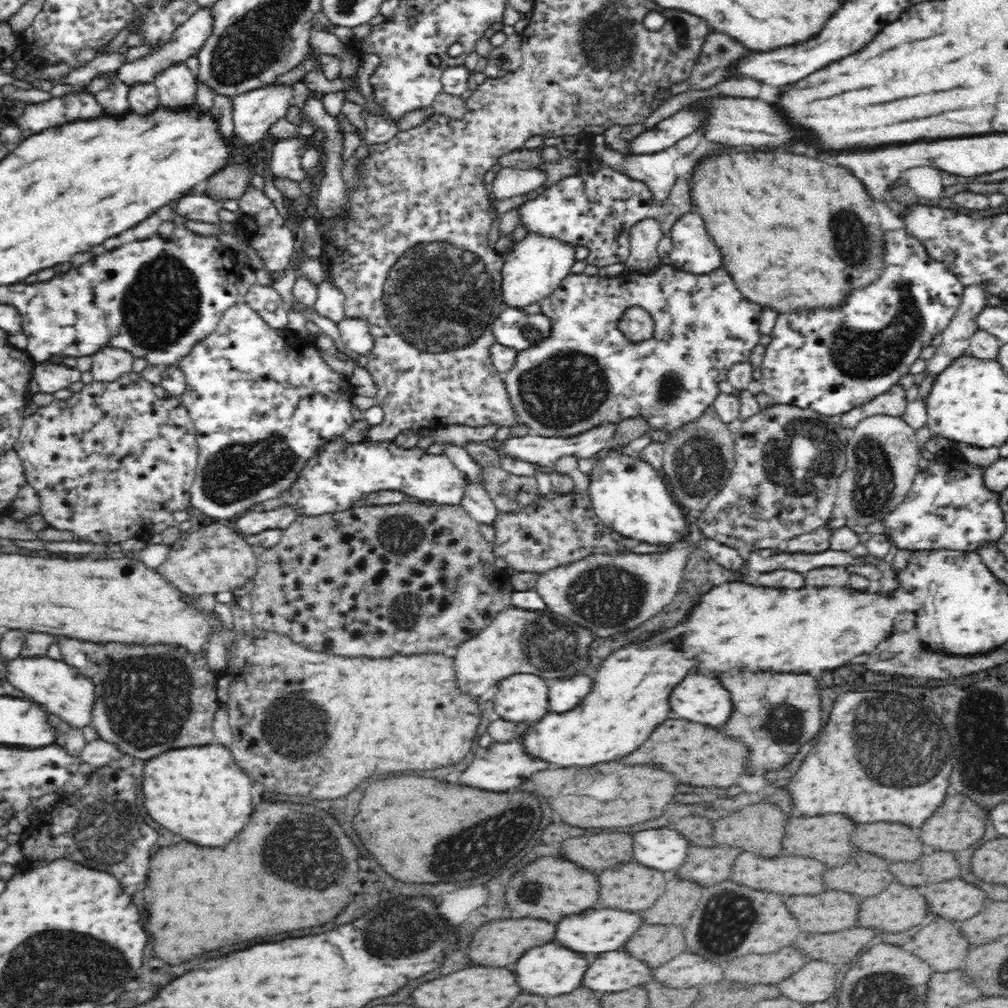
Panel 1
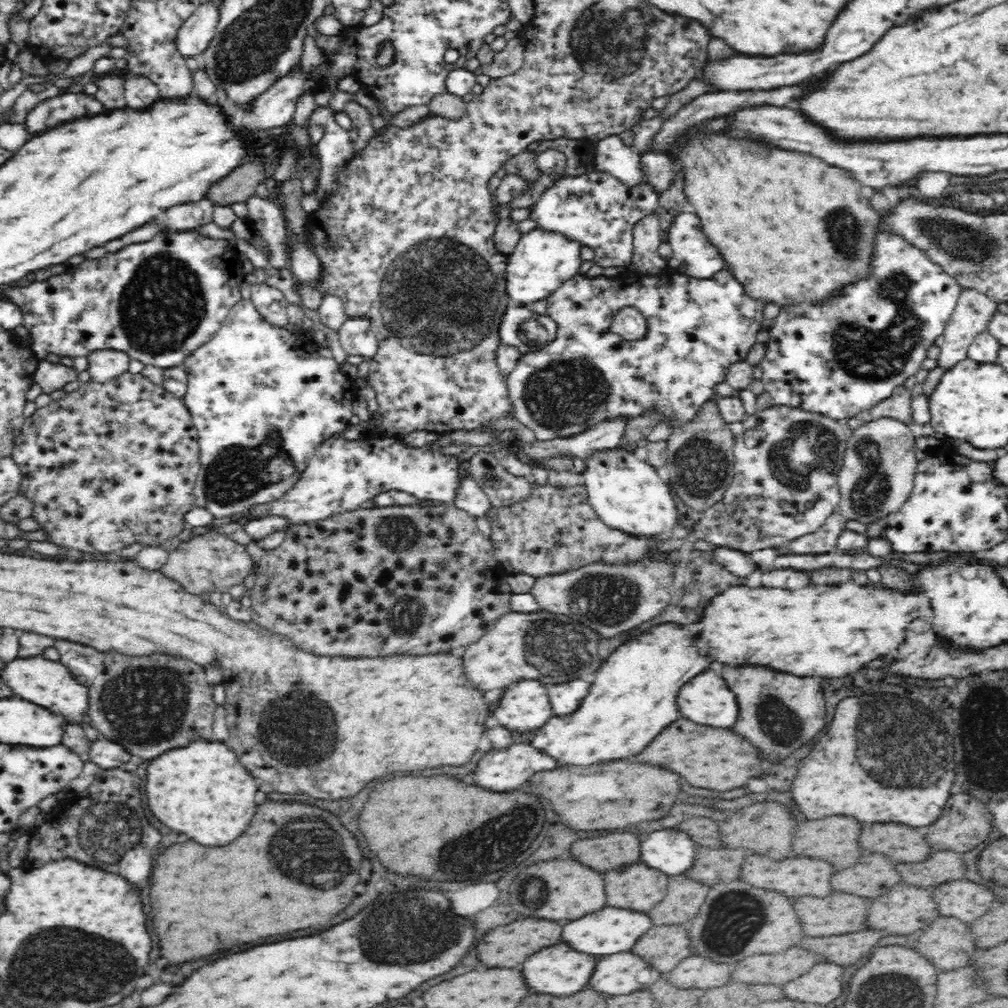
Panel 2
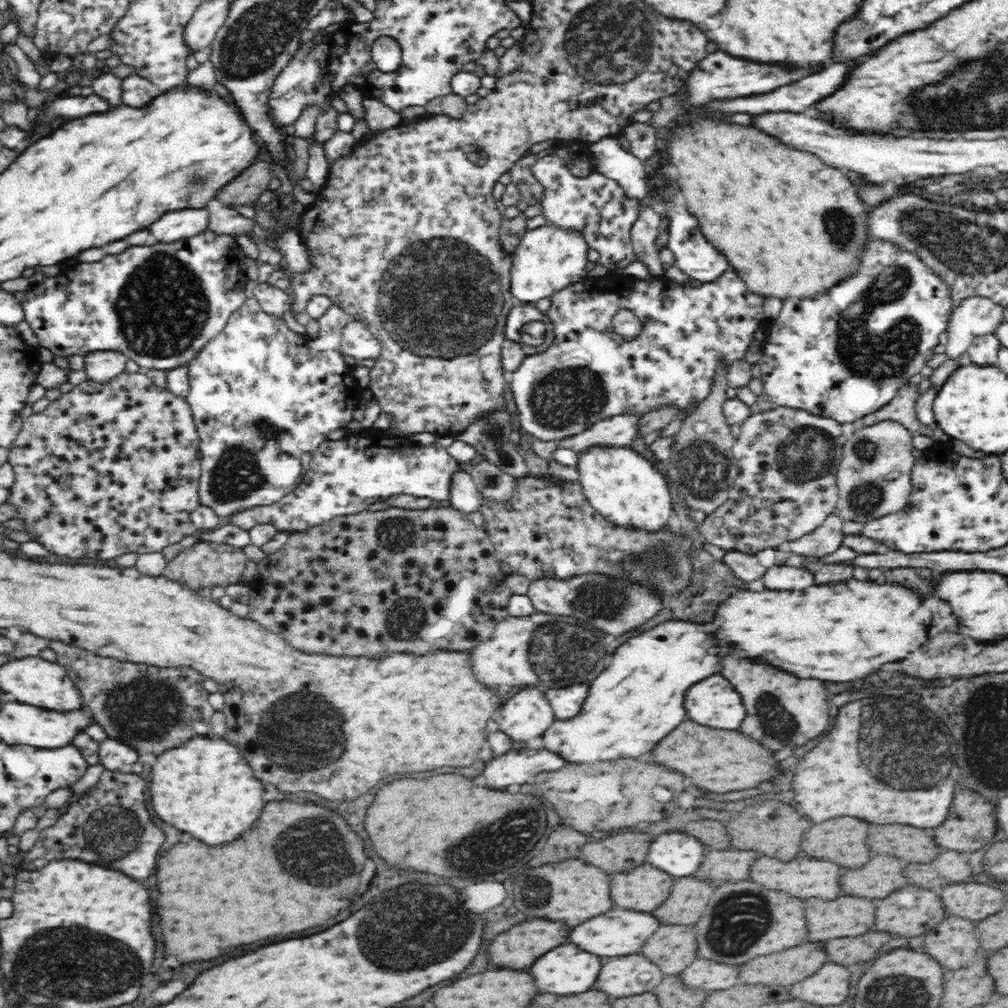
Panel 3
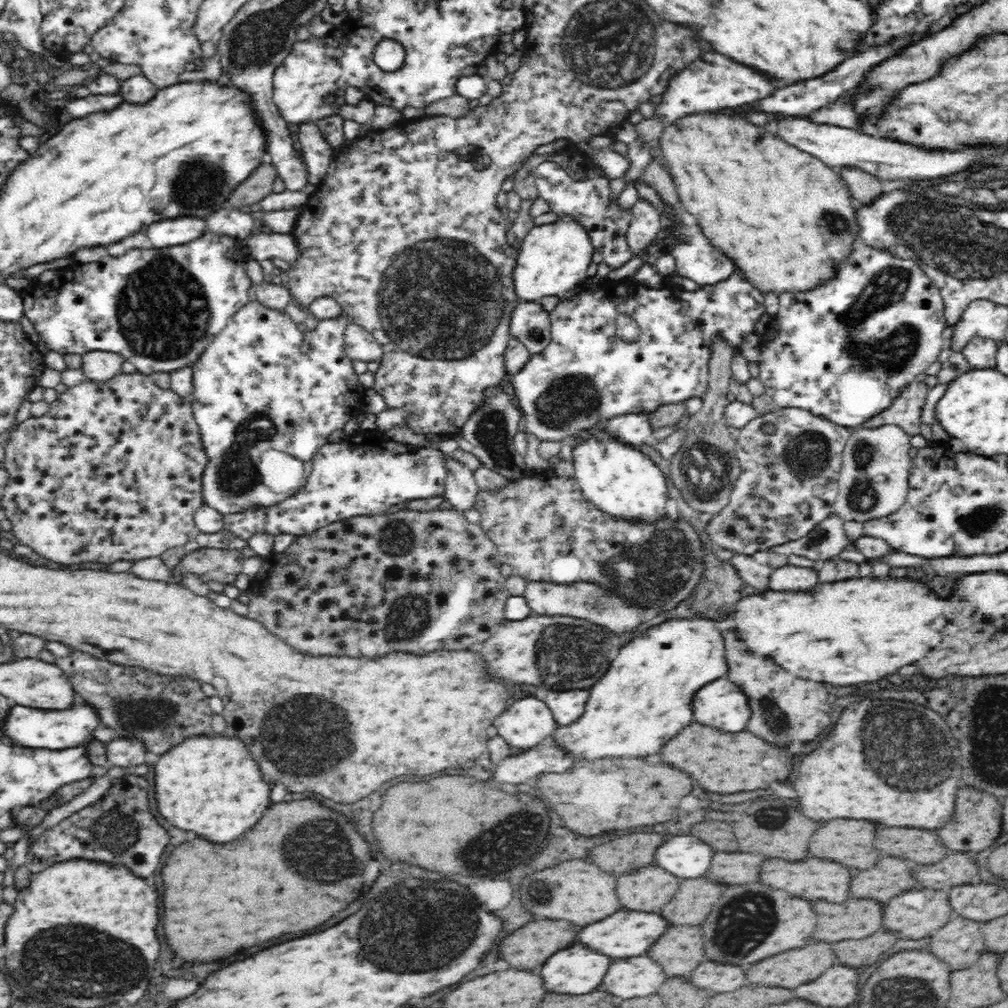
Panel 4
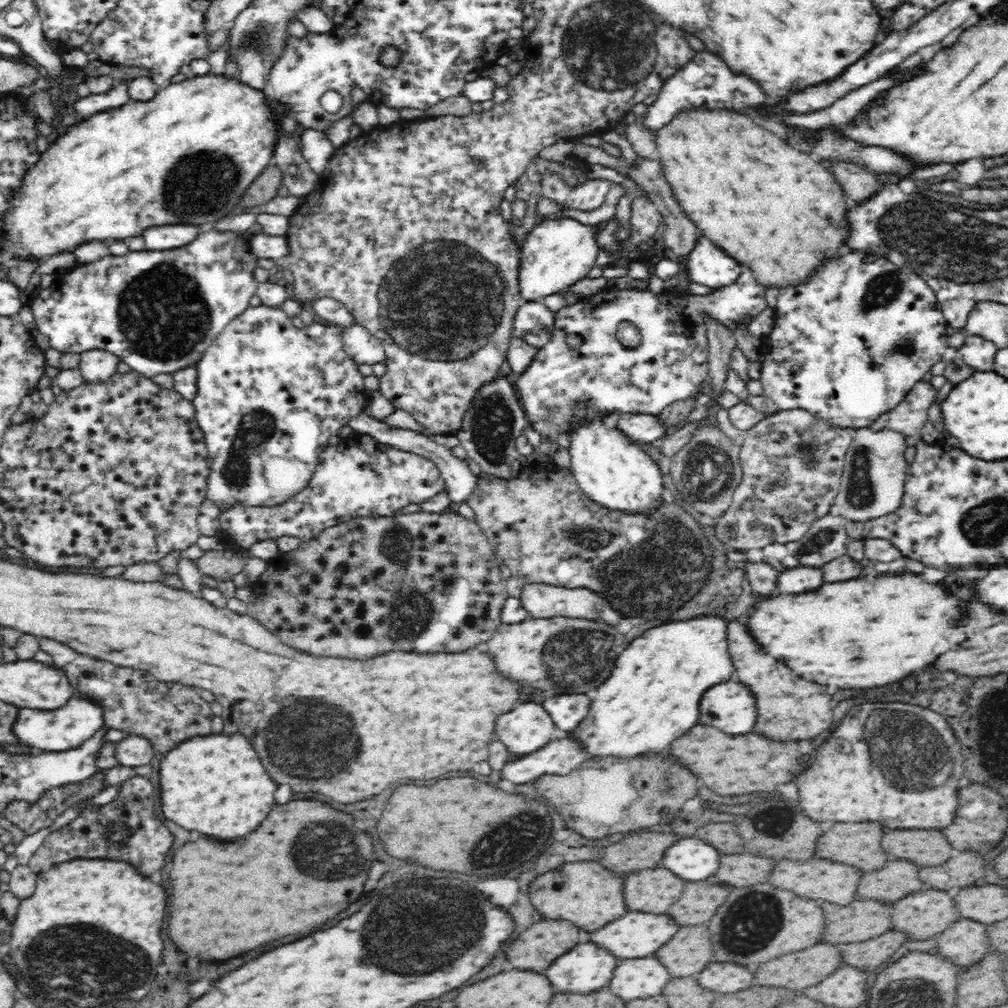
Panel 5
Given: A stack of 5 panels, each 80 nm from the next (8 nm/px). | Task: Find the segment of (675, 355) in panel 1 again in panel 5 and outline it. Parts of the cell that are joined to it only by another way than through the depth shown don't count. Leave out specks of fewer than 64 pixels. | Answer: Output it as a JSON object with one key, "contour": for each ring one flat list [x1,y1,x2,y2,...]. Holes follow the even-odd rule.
{"contour":[[742,270,740,275,734,282,728,283,726,286,716,287,712,289,712,292,708,294,698,294,698,296,672,296,672,294,648,292,648,290,619,290,619,289,608,289,608,294,614,296,612,300,602,300,602,296,598,293,596,296,596,302,594,302,594,296,582,297,582,300,574,302,574,304,564,305,560,310,553,313,553,332,549,337,549,342,546,346,538,349,532,362,526,367,526,370,515,377,517,391,517,397,519,402,524,409,525,417,527,418,528,425,534,432,537,432,544,441,556,440,560,434,570,435,572,430,575,430,576,426,586,425,588,422,596,421,598,418,605,418,613,412,620,412,620,414,651,414,655,417,657,414,668,405,671,405,676,401,687,401,688,398,696,398,702,392,704,388,704,382,707,380,707,321,719,322,722,326,728,329,728,331,738,330,740,324,744,324,746,320,756,319,758,314,767,307,766,289,762,288,755,280,752,280,752,272,750,270],[622,321,630,321,634,323,639,330,641,336,641,344,635,347,626,347,622,345,618,339,614,338,616,328],[574,334,574,336,582,339,580,346,574,347,568,343,568,336]]}

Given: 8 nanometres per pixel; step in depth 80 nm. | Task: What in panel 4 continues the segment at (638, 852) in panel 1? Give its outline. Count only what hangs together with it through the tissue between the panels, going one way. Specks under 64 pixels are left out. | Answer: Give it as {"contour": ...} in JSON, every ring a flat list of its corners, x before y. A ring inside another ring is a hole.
{"contour":[[672,835,656,848,654,862,678,878,698,878,706,872,712,852,694,835]]}

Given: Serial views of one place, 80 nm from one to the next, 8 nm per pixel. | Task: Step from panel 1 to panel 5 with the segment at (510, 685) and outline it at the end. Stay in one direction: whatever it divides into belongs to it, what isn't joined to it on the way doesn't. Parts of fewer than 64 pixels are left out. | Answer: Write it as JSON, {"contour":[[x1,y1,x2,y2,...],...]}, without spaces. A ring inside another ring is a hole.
{"contour":[[522,702,496,720,496,736,514,754,534,752,562,735,544,705,536,702]]}

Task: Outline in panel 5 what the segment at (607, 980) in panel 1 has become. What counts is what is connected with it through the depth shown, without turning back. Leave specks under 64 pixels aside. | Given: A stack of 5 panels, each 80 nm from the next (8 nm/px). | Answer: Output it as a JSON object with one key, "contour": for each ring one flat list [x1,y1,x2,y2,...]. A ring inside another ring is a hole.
{"contour":[[654,958,618,960,618,966,612,972,608,990,622,1000,648,998,648,996,660,994,668,978,670,976,666,968]]}

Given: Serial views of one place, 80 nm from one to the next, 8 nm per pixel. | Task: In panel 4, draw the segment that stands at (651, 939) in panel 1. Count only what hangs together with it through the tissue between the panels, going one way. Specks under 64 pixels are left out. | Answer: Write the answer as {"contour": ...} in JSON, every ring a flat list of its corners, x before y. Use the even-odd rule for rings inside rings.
{"contour":[[670,926,646,954,662,966,664,974,680,977,704,960,702,948,698,926]]}

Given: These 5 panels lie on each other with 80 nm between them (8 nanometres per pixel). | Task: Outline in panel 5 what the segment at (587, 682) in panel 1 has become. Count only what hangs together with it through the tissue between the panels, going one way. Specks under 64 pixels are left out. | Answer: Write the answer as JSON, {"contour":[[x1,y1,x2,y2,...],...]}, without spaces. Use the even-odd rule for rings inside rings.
{"contour":[[558,694,546,698,543,705,560,732,564,733,586,718,586,706,590,706,590,698,586,694]]}

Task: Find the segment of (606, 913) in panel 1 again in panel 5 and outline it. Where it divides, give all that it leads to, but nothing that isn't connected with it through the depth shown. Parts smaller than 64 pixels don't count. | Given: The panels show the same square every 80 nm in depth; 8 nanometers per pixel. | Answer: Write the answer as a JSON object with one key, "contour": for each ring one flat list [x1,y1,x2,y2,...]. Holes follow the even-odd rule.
{"contour":[[626,912,620,918,604,924,602,928,588,934,588,940,598,948,610,952,616,958,644,958,650,956,658,946,662,946,678,926,666,914,648,914,648,912]]}

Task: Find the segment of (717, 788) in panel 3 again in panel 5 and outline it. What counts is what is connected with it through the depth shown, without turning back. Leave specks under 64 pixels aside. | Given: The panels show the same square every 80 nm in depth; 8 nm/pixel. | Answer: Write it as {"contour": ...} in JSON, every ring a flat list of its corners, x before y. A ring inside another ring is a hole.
{"contour":[[700,724,692,726,686,734,676,738,670,744,668,754,676,762,686,766,696,778,700,778,706,788,722,796,774,790,778,782,788,782,794,776,796,772,794,764,798,764,800,758,800,752,792,742,786,744,772,742,752,732,730,736,712,726,700,726],[766,762,776,762,776,768,768,768]]}

